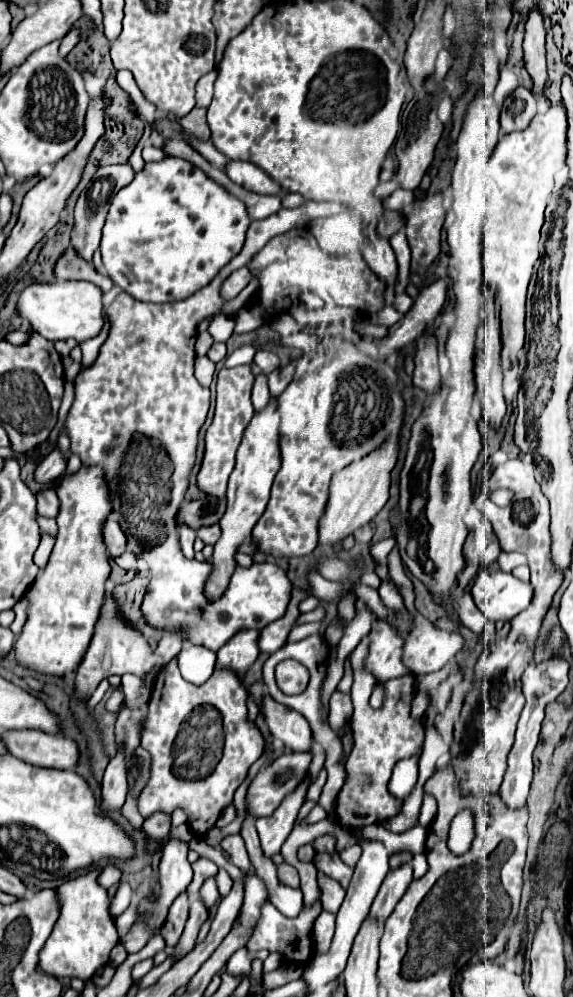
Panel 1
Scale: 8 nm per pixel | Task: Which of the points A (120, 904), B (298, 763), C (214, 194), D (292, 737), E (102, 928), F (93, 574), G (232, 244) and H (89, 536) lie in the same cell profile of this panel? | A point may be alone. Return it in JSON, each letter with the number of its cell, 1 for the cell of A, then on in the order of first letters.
{"A":1,"B":2,"C":3,"D":4,"E":5,"F":6,"G":3,"H":6}

